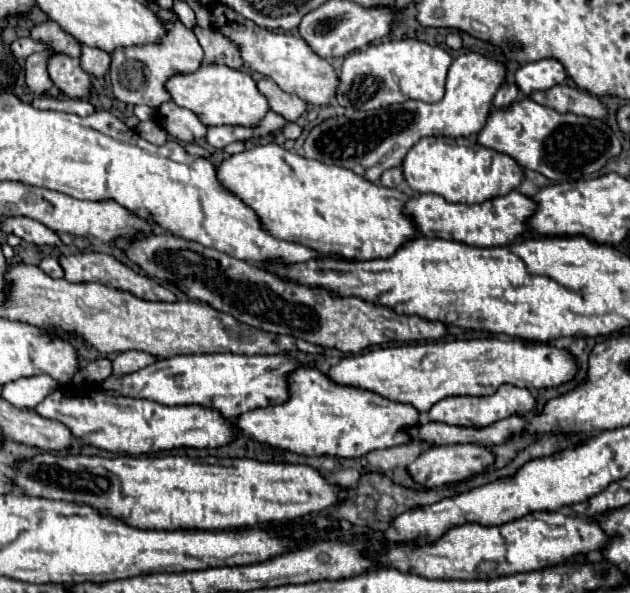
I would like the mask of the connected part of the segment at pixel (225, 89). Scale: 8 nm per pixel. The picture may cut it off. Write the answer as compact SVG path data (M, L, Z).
M204 63L194 73L176 73L166 81L166 91L178 107L192 111L204 125L258 125L268 111L268 101L256 89L252 77L242 69Z

